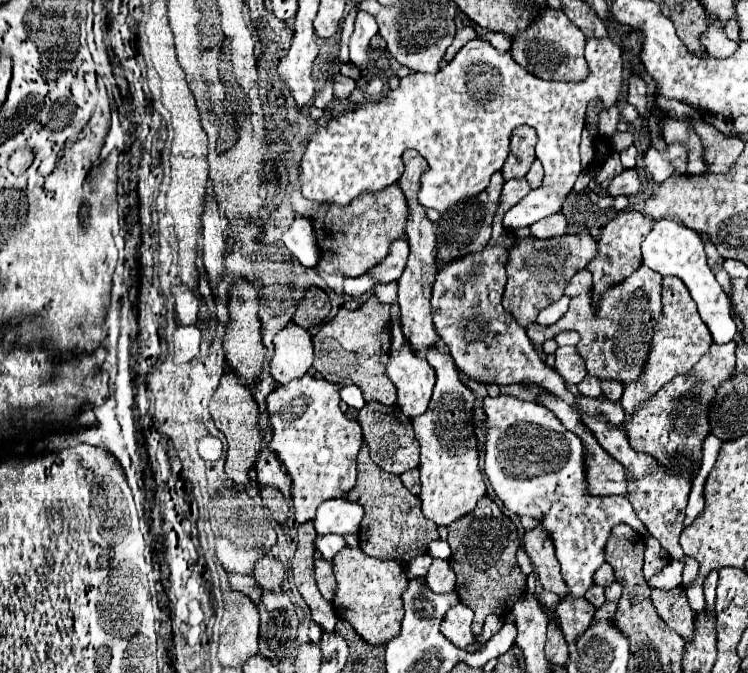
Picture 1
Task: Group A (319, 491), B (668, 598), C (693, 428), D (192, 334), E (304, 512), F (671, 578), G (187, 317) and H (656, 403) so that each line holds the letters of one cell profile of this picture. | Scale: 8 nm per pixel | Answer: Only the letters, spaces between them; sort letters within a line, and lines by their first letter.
A E
B
C H
D
F
G

